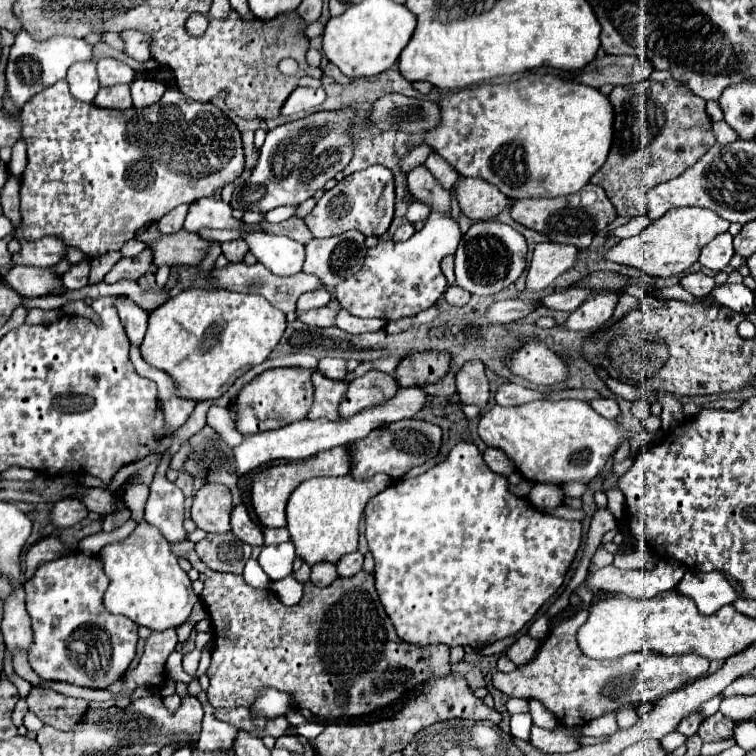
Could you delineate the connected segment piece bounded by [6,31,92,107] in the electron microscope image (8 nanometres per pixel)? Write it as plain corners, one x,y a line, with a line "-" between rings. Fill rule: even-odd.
20,31
10,49
10,59
6,65
6,83
10,95
18,107
22,107
32,95
40,93
48,85
66,77
66,71
72,63
92,59
92,47
84,39
76,37
52,37
46,41
36,41
28,31

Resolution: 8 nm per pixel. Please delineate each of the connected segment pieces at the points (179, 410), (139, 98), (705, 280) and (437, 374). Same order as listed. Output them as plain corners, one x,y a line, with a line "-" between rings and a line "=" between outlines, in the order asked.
132,347
132,349
130,349
130,361
132,361
132,365
134,365
134,369
136,369
138,375
148,377
148,379
152,379
152,381
158,385
160,405
162,405
162,409
164,409
166,427
168,427
168,429
166,429
166,435
170,435
172,431
176,431
178,427
182,427
182,425
186,423
186,419
190,417
190,413
192,413
194,407
196,407
196,401
194,401
194,399
184,399
184,397
176,395
174,379
172,379
168,373
156,369
156,367
152,367
152,365
148,365
148,363
142,359
138,347
=
136,79
132,81
132,101
134,107
150,107
154,105
162,95
166,87
152,79
=
696,271
696,273
686,273
686,275
680,279
680,285
682,285
686,291
690,291
692,295
696,295
696,297
704,297
704,295
708,295
708,293
712,291
712,287
716,287
714,279
708,277
708,275
704,275
704,273
700,273
700,271
=
426,351
424,355
408,355
398,365
394,377
402,387
428,387
438,383
450,371
448,355
442,351

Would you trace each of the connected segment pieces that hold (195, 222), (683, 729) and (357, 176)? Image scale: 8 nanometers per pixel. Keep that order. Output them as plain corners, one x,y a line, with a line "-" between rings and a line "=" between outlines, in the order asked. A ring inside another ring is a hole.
212,197
194,201
190,205
184,229
190,233
198,233
200,229
242,229
244,223
232,217
232,207
224,201
216,201
=
692,713
690,717
686,717
684,721
682,721
682,725
680,725
680,733
684,733
684,735
694,735
696,731
698,731
698,727
700,727
700,723
702,723
704,719
702,719
702,715
700,713
=
372,165
368,169
356,171
348,177
344,177
336,187
328,189
324,197
316,203
312,213
304,217
306,227
314,237
334,237
342,235
350,229
362,231
364,235
384,235
392,223
394,217
394,175
384,165

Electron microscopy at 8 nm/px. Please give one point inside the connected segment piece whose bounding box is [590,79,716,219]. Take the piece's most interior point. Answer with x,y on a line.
660,129

